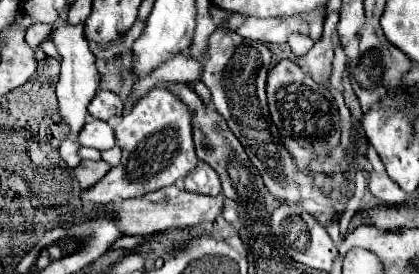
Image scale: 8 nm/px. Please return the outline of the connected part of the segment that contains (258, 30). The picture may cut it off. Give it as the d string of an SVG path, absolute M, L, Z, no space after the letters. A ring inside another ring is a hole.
M285 16L285 18L247 18L237 30L241 38L247 40L259 40L265 44L281 44L287 42L287 36L291 32L307 34L307 24L303 16Z

